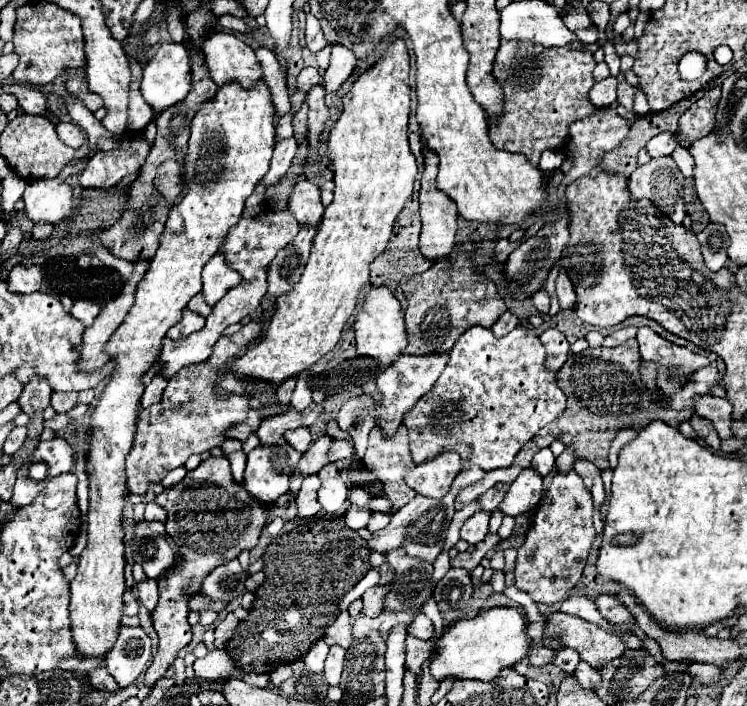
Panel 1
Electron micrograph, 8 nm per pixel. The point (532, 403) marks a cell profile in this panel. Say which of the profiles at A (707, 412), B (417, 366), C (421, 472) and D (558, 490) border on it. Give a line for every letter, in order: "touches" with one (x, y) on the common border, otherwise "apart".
A: apart
B: touches (429, 389)
C: touches (441, 453)
D: apart

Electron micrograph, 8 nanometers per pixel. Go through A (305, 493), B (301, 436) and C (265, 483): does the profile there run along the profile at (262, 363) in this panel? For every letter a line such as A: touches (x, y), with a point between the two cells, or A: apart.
A: apart
B: apart
C: apart

